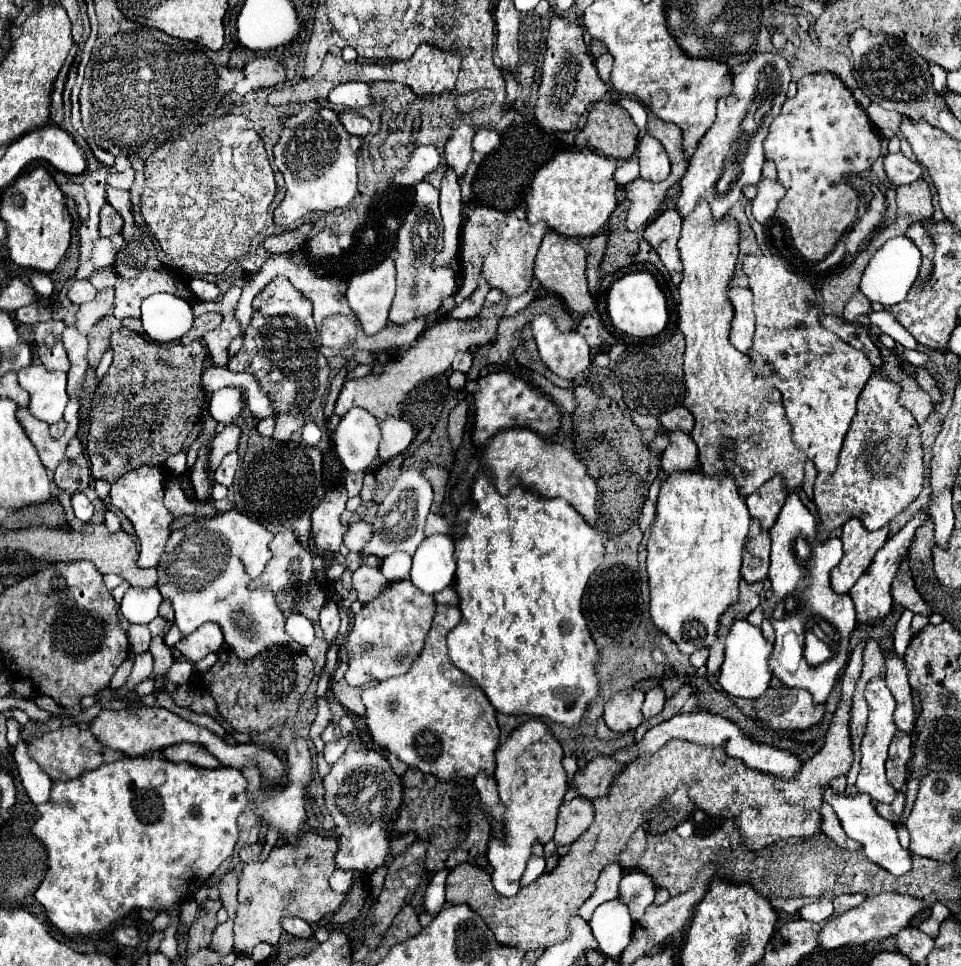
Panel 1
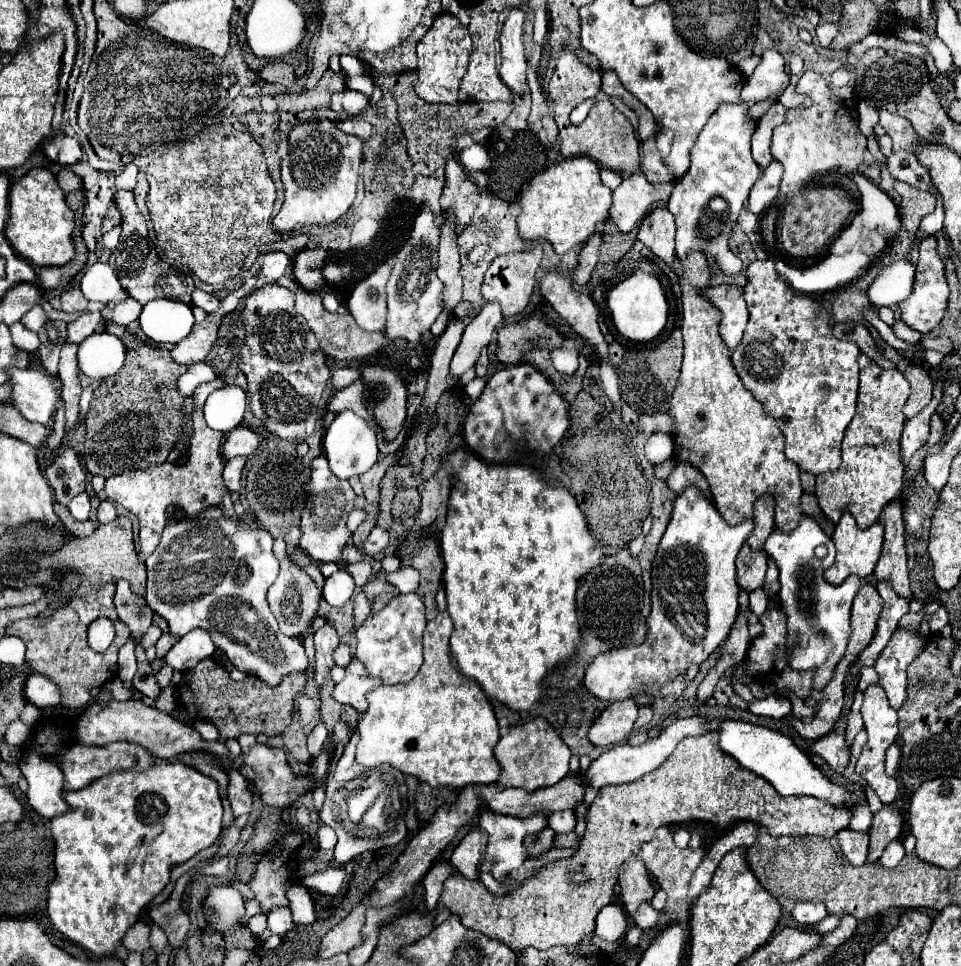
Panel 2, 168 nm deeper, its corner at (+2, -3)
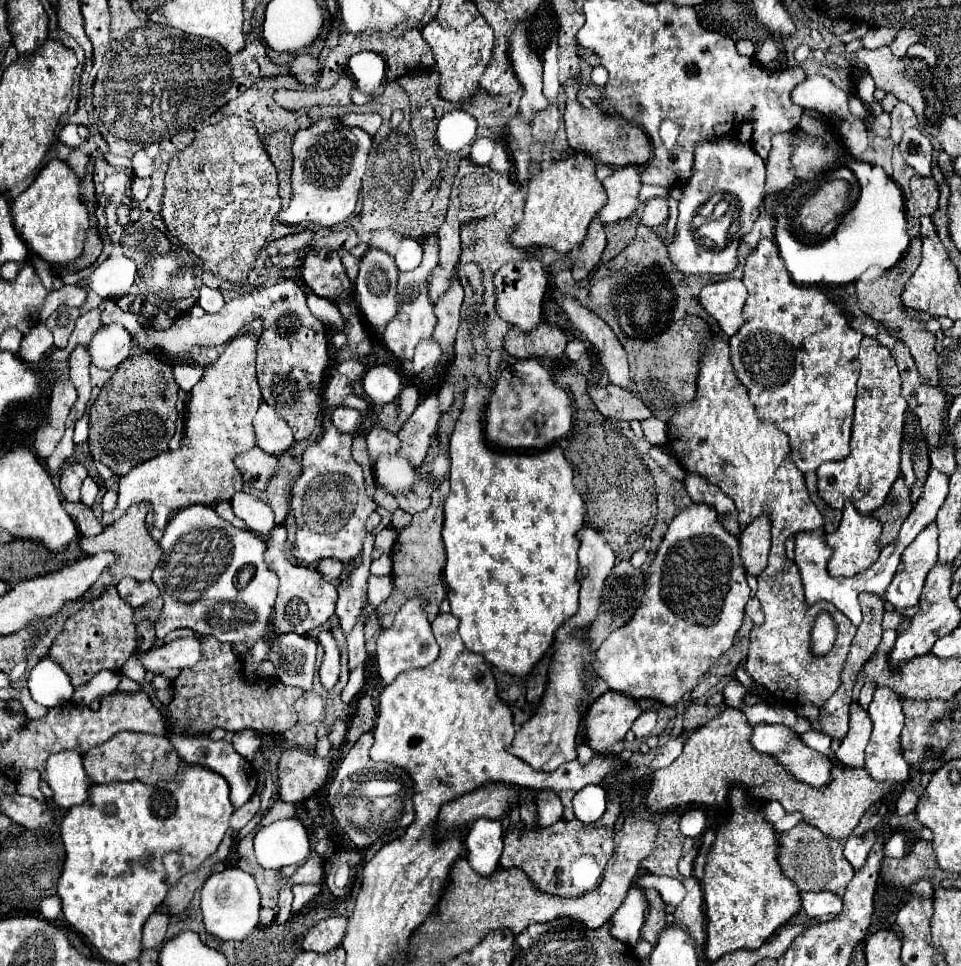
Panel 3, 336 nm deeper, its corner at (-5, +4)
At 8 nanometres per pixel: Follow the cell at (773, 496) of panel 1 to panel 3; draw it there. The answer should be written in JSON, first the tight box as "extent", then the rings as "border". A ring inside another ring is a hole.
{"extent":[740,513,770,577],"border":[[[766,513],[754,519],[754,523],[742,531],[740,555],[742,567],[748,575],[758,577],[766,569],[770,555],[770,517]]]}

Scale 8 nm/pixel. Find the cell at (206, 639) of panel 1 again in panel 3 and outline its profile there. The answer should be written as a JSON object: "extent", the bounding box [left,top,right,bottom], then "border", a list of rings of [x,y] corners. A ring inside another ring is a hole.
{"extent":[136,637,202,673],"border":[[[188,637],[188,639],[176,639],[162,647],[152,647],[146,653],[136,649],[136,655],[146,671],[164,673],[168,669],[194,667],[202,657],[202,645],[198,637]]]}

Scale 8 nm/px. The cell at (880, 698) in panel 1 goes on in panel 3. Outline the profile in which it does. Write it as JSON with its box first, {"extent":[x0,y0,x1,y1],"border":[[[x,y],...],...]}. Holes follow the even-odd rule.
{"extent":[866,687,910,783],"border":[[[878,687],[874,691],[874,699],[868,707],[868,713],[872,717],[874,729],[872,729],[870,743],[866,747],[866,771],[876,781],[904,783],[910,775],[910,765],[906,763],[902,745],[900,745],[900,735],[902,735],[902,727],[904,727],[904,713],[902,713],[900,697],[894,697],[894,691],[890,691],[888,687]]]}

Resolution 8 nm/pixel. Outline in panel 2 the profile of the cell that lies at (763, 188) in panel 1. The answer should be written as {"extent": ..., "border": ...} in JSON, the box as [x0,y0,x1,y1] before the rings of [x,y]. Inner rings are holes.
{"extent":[749,162,783,216],"border":[[[771,162],[769,168],[765,168],[765,172],[759,176],[759,180],[753,184],[751,194],[749,194],[749,210],[757,216],[761,216],[777,198],[777,190],[783,178],[783,168],[779,162]]]}

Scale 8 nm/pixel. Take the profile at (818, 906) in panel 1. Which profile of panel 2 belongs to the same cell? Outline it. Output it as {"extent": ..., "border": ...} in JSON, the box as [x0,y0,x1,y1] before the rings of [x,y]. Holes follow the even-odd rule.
{"extent":[791,902,827,926],"border":[[[797,902],[791,914],[799,924],[811,926],[811,924],[821,922],[827,916],[827,908],[821,902]]]}

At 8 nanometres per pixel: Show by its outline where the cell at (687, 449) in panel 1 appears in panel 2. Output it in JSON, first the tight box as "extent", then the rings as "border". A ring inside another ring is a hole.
{"extent":[665,462,711,498],"border":[[[677,462],[675,468],[671,470],[671,474],[667,476],[665,484],[667,484],[675,494],[683,492],[687,486],[695,486],[695,488],[699,488],[705,496],[711,498],[707,480],[703,478],[703,474],[701,474],[695,466],[691,466],[691,464],[687,464],[687,462]]]}

